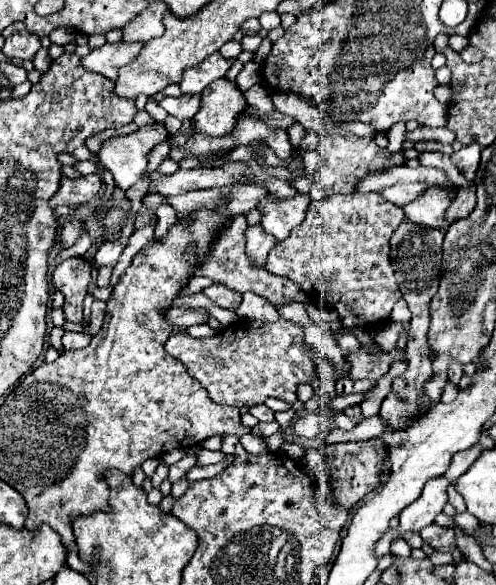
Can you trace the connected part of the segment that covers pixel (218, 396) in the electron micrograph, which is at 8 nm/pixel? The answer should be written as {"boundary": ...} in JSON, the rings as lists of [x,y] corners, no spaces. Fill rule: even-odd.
{"boundary":[[[239,318],[225,330],[219,330],[213,338],[193,338],[185,330],[175,330],[165,342],[167,354],[181,360],[209,390],[213,400],[237,408],[263,404],[269,396],[293,404],[297,400],[297,386],[317,378],[317,366],[305,346],[303,326],[285,318],[279,318],[277,322]]]}

